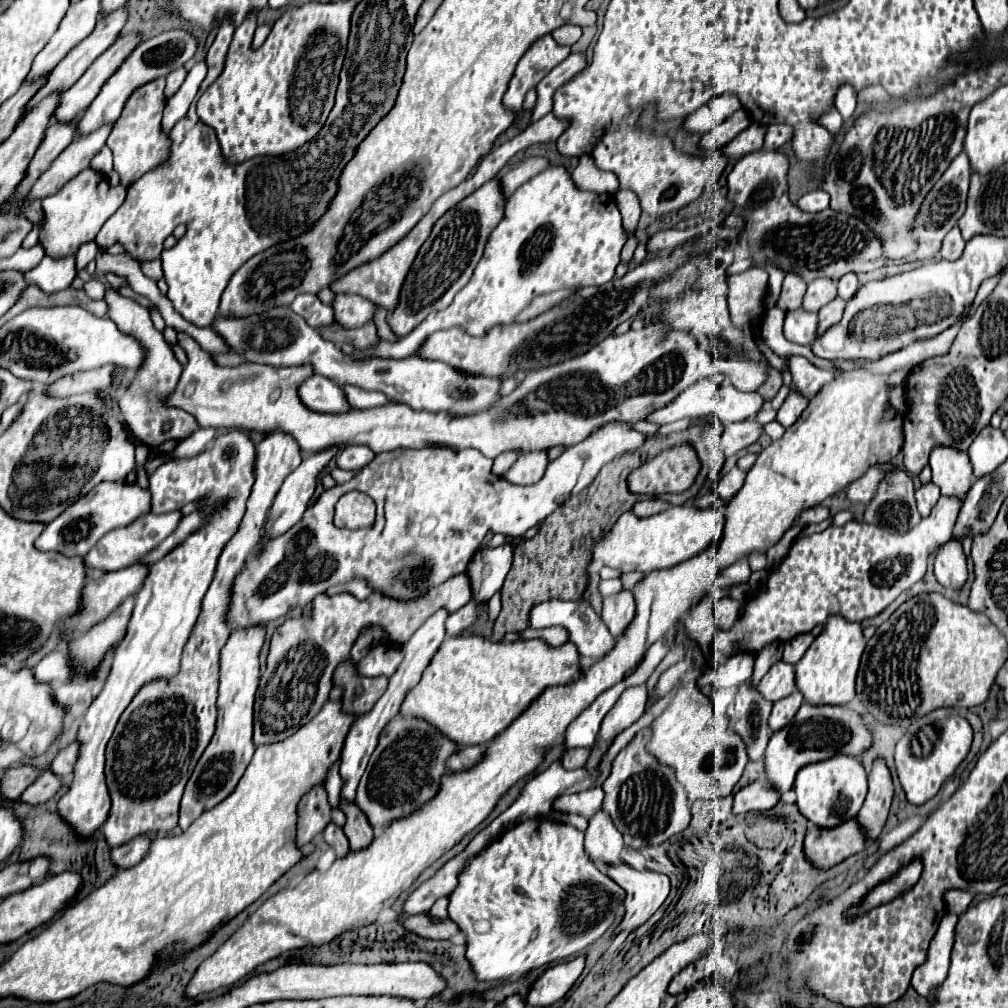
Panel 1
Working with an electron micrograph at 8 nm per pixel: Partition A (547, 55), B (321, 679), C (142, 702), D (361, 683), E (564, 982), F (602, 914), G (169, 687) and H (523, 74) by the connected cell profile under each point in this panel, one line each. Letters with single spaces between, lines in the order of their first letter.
A H
B
C G
D
E
F

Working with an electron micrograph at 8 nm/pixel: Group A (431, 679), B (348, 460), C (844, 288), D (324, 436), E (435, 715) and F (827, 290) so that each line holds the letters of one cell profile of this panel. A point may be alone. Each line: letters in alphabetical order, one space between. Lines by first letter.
A E
B
C
D
F

